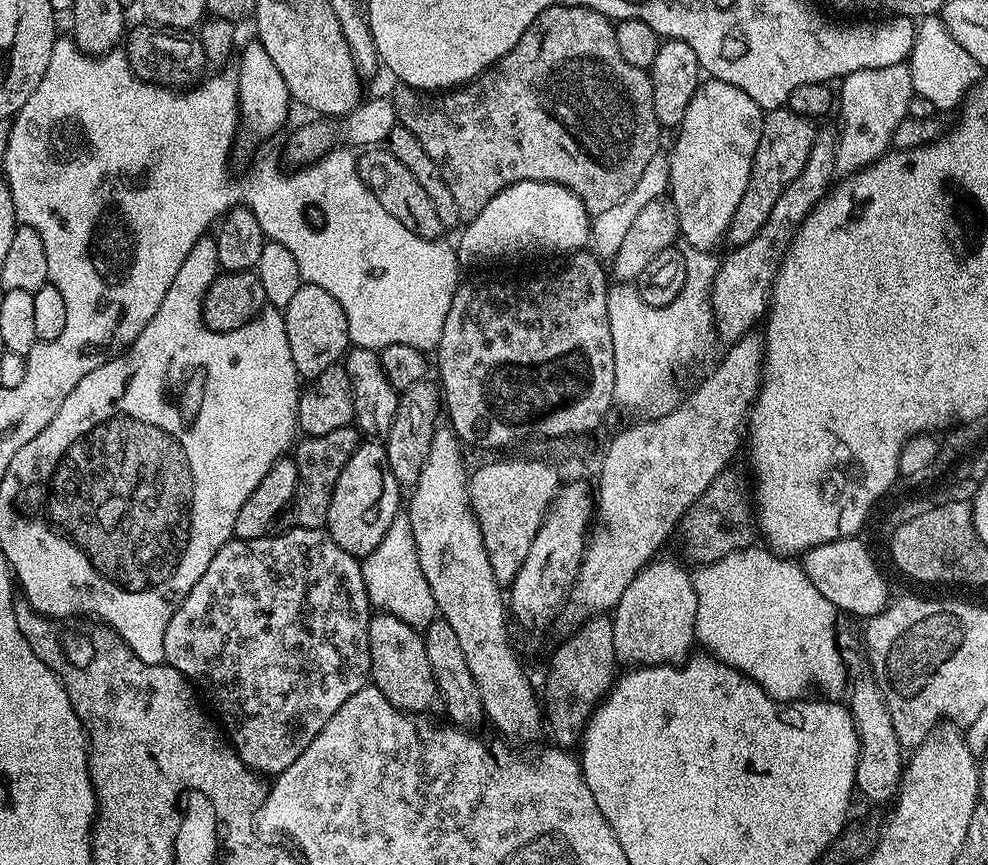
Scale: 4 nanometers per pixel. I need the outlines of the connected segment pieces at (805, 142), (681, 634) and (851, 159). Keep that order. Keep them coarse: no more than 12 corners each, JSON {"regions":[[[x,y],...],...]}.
{"regions":[[[764,112],[732,248],[760,233],[782,190],[802,174],[813,121]],[[653,559],[611,617],[621,665],[676,664],[693,651],[696,585]],[[907,63],[839,81],[836,172],[892,148],[914,95]]]}

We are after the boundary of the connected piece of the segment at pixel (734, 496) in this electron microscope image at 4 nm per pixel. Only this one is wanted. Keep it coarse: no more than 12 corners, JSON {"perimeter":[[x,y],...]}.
{"perimeter":[[718,473],[678,523],[683,559],[757,543],[749,477]]}

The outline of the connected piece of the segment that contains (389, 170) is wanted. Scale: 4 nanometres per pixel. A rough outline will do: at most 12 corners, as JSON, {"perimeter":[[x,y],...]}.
{"perimeter":[[387,147],[356,156],[365,186],[406,230],[440,240],[426,190]]}

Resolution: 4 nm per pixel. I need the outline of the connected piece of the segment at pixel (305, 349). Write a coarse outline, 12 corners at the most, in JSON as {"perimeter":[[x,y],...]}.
{"perimeter":[[301,283],[282,315],[292,361],[311,378],[350,347],[334,294]]}

